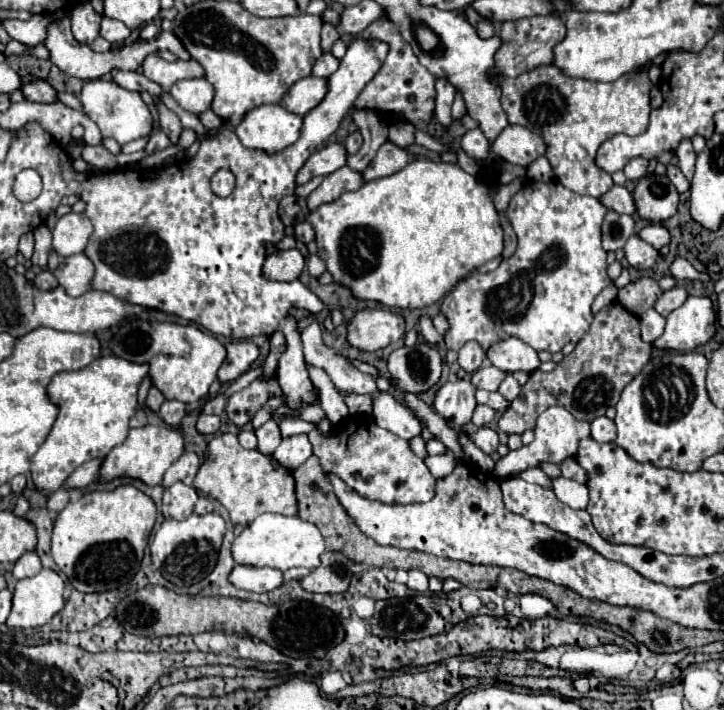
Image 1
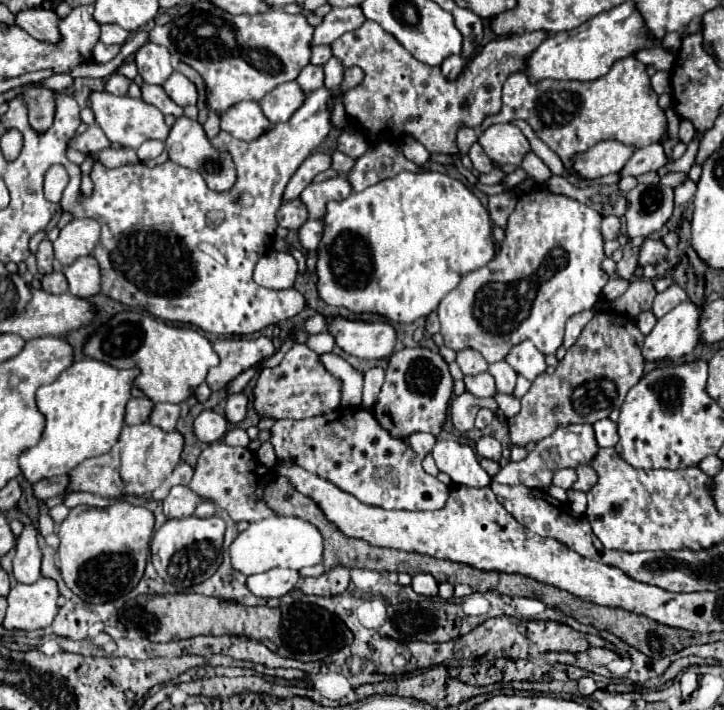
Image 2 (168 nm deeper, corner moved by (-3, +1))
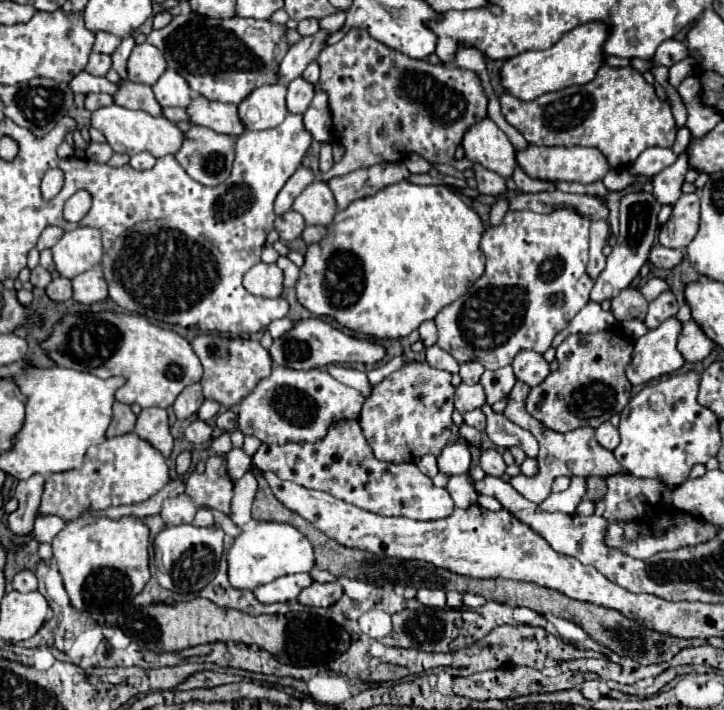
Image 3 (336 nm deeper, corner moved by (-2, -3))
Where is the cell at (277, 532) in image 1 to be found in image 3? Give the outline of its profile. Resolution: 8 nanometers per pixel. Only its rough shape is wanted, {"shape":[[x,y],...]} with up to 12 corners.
{"shape":[[264,520],[228,552],[228,578],[254,590],[314,568],[310,540],[292,524]]}

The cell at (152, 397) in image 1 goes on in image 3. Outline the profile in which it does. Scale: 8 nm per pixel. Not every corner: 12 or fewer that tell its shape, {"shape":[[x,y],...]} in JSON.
{"shape":[[114,404],[108,438],[132,432],[138,416],[128,404]]}

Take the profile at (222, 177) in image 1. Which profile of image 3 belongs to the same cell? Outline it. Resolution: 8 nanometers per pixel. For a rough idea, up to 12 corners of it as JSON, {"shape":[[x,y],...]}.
{"shape":[[192,124],[174,158],[204,186],[232,172],[234,136]]}

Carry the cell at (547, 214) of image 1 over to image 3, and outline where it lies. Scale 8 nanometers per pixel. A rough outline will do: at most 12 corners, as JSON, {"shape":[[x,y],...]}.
{"shape":[[508,212],[436,318],[486,370],[544,354],[590,302],[590,218]]}

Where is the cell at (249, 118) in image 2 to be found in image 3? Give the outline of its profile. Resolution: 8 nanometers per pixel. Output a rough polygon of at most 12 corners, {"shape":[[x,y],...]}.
{"shape":[[194,96],[188,106],[192,124],[218,134],[244,132],[238,106]]}

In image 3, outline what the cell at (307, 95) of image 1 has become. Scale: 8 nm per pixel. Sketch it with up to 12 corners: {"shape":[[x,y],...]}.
{"shape":[[260,86],[238,106],[246,130],[284,122],[286,86]]}

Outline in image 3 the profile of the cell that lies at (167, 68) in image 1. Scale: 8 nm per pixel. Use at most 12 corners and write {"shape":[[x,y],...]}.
{"shape":[[136,44],[128,58],[132,82],[152,86],[166,72],[156,46]]}

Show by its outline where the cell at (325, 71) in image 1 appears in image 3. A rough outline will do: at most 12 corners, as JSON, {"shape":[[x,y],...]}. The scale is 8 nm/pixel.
{"shape":[[302,76],[288,84],[288,112],[304,114],[314,98],[314,84]]}

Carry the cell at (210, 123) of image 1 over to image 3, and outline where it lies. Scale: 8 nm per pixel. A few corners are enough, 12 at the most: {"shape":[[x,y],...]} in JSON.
{"shape":[[166,108],[164,116],[172,122],[190,122],[186,108]]}

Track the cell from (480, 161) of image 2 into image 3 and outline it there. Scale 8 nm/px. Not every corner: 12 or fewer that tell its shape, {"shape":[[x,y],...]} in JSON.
{"shape":[[474,164],[480,194],[504,194],[504,178]]}

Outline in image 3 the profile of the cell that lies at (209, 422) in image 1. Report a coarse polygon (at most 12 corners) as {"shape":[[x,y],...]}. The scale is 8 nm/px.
{"shape":[[194,420],[184,436],[192,444],[208,444],[212,428],[204,420]]}

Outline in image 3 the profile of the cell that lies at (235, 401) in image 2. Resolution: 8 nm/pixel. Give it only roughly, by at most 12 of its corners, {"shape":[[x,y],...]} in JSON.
{"shape":[[226,408],[216,416],[222,430],[236,428],[236,412]]}

